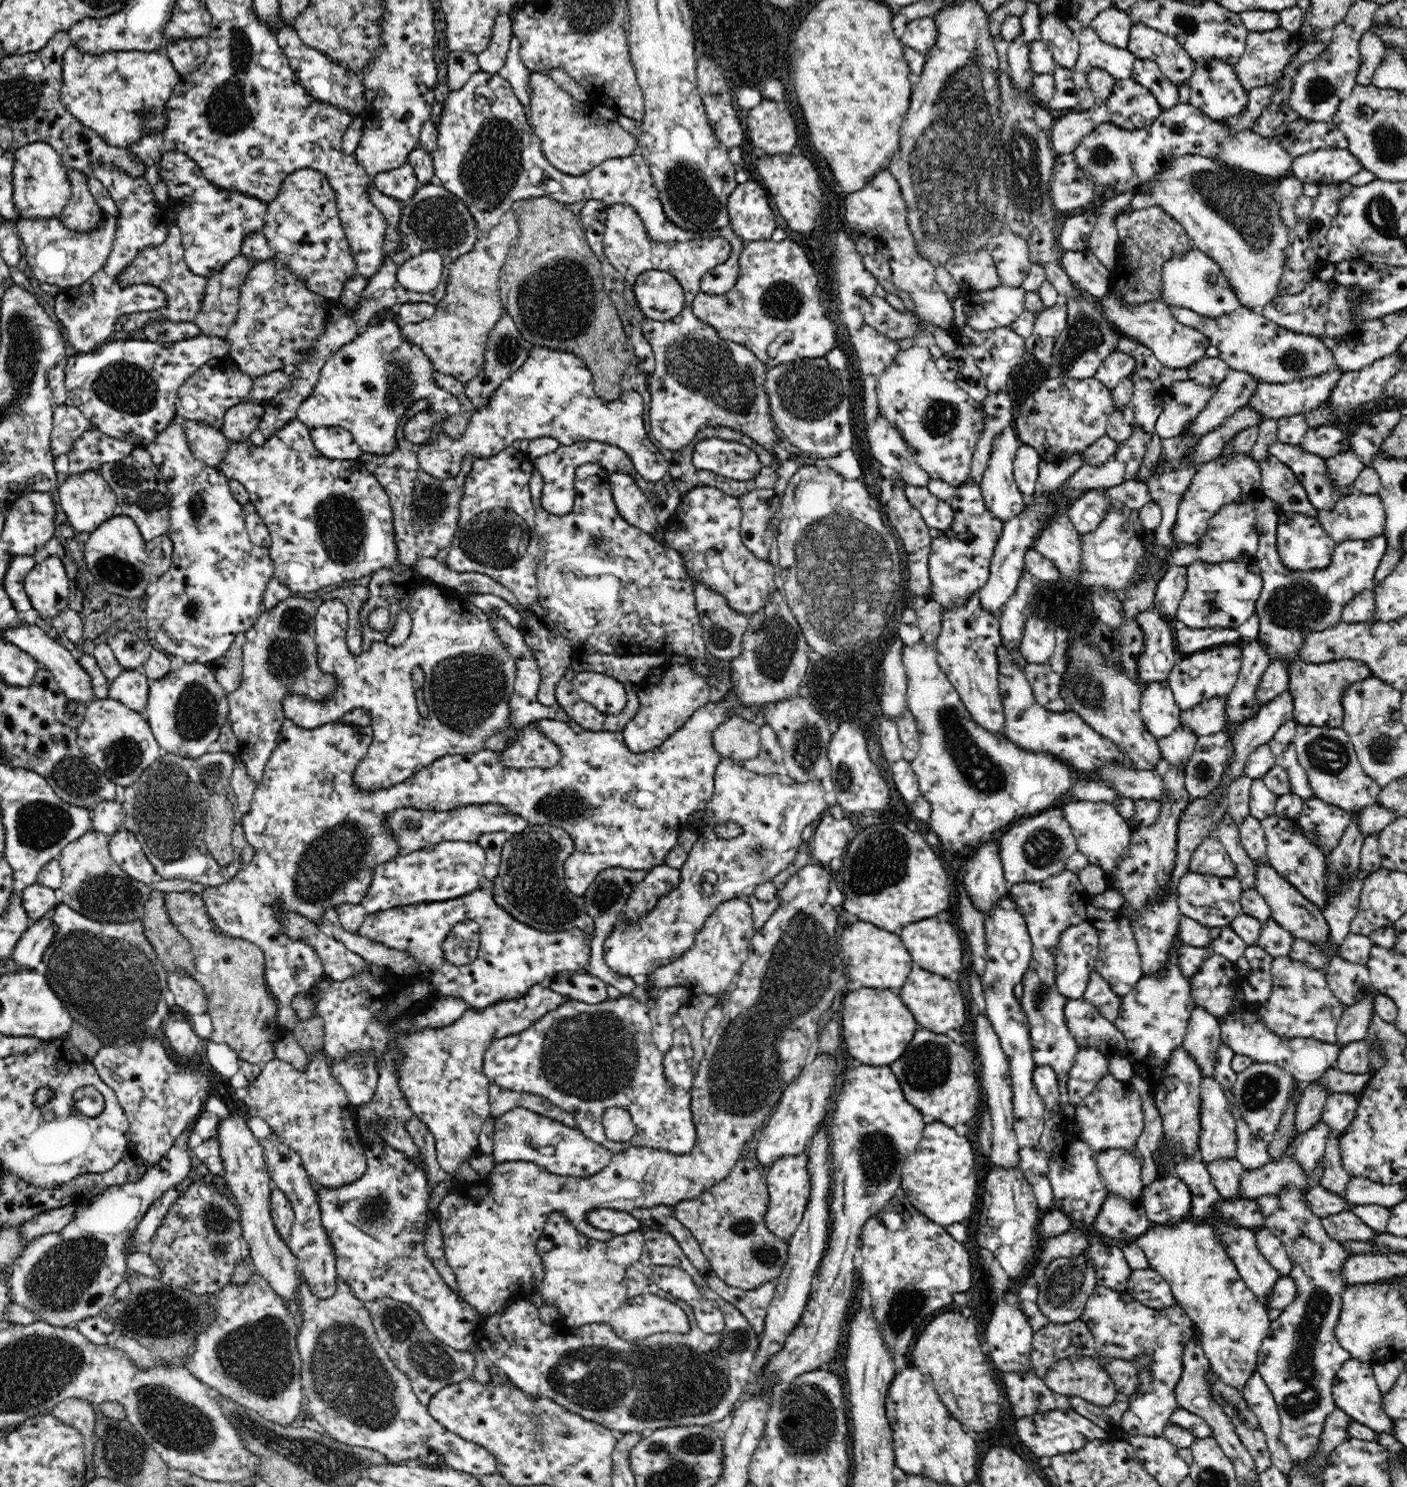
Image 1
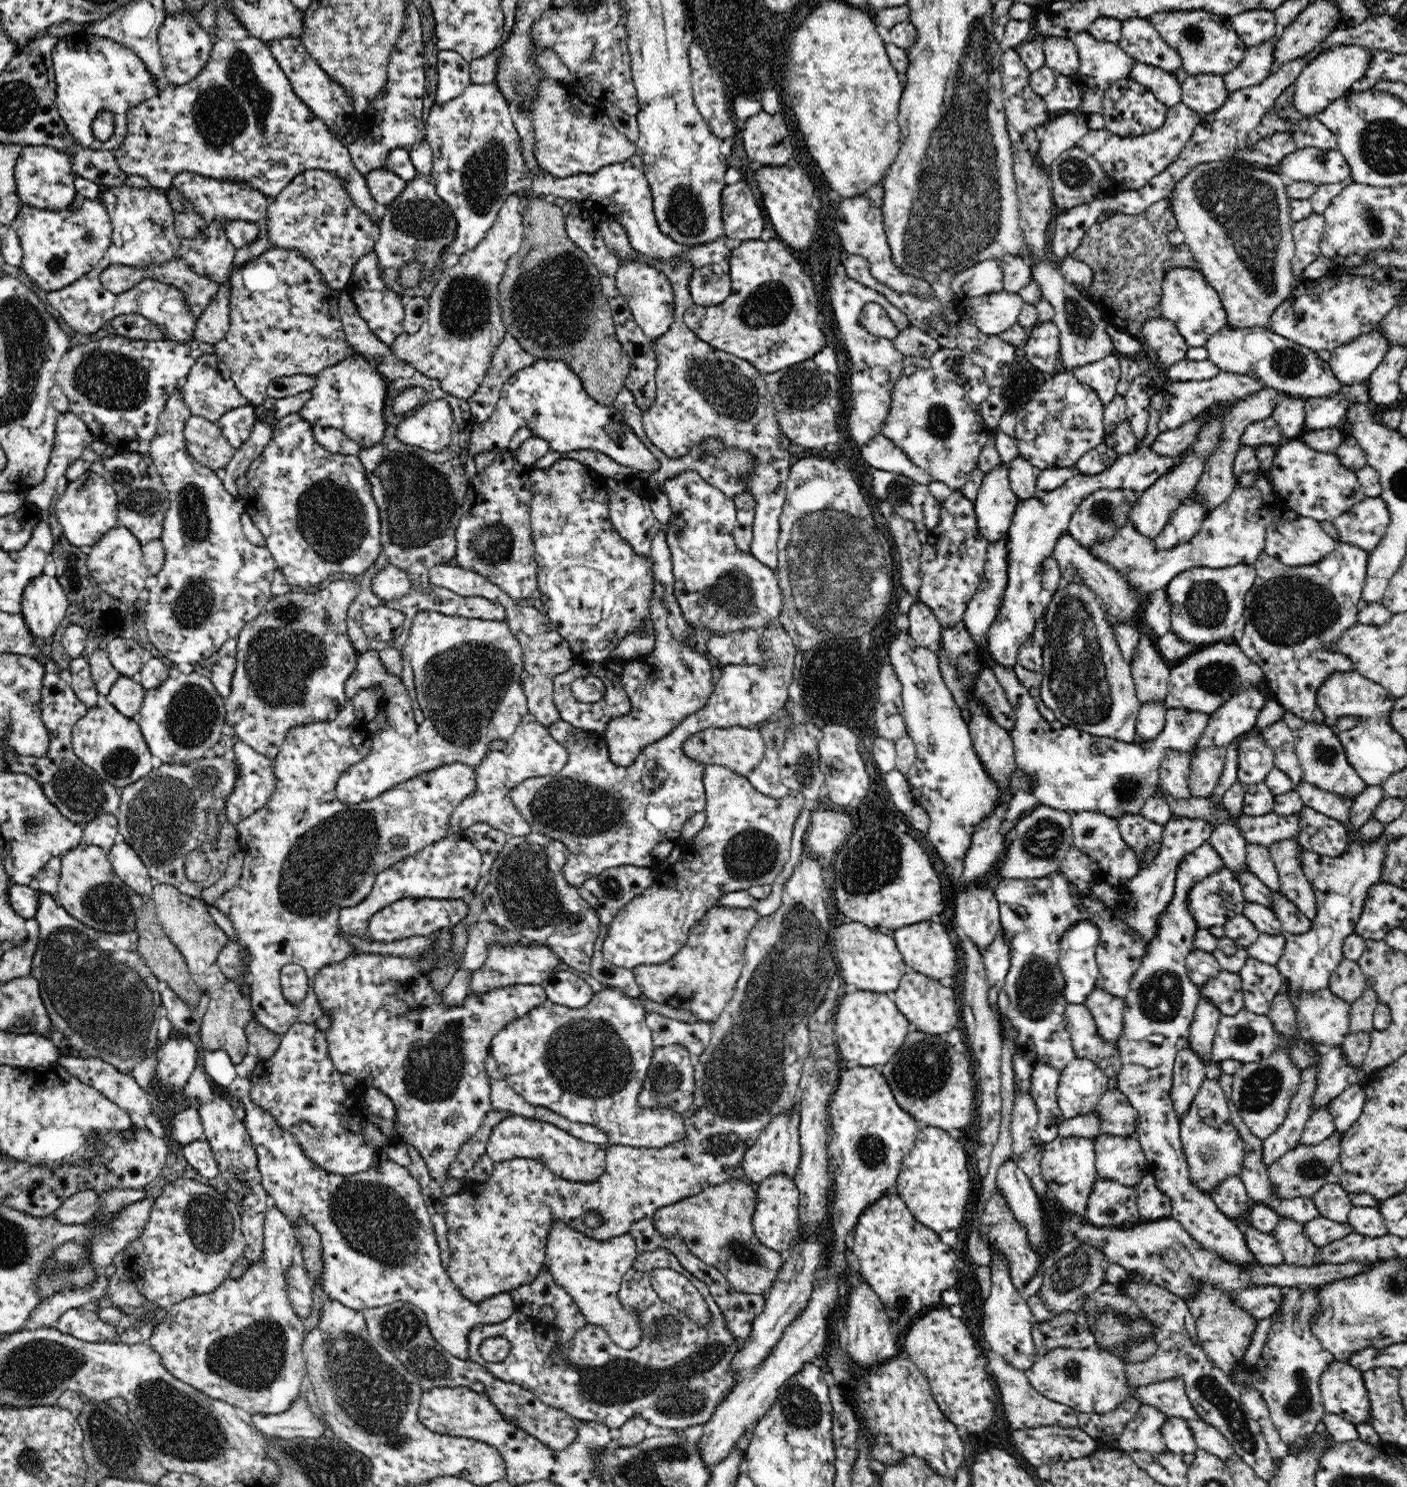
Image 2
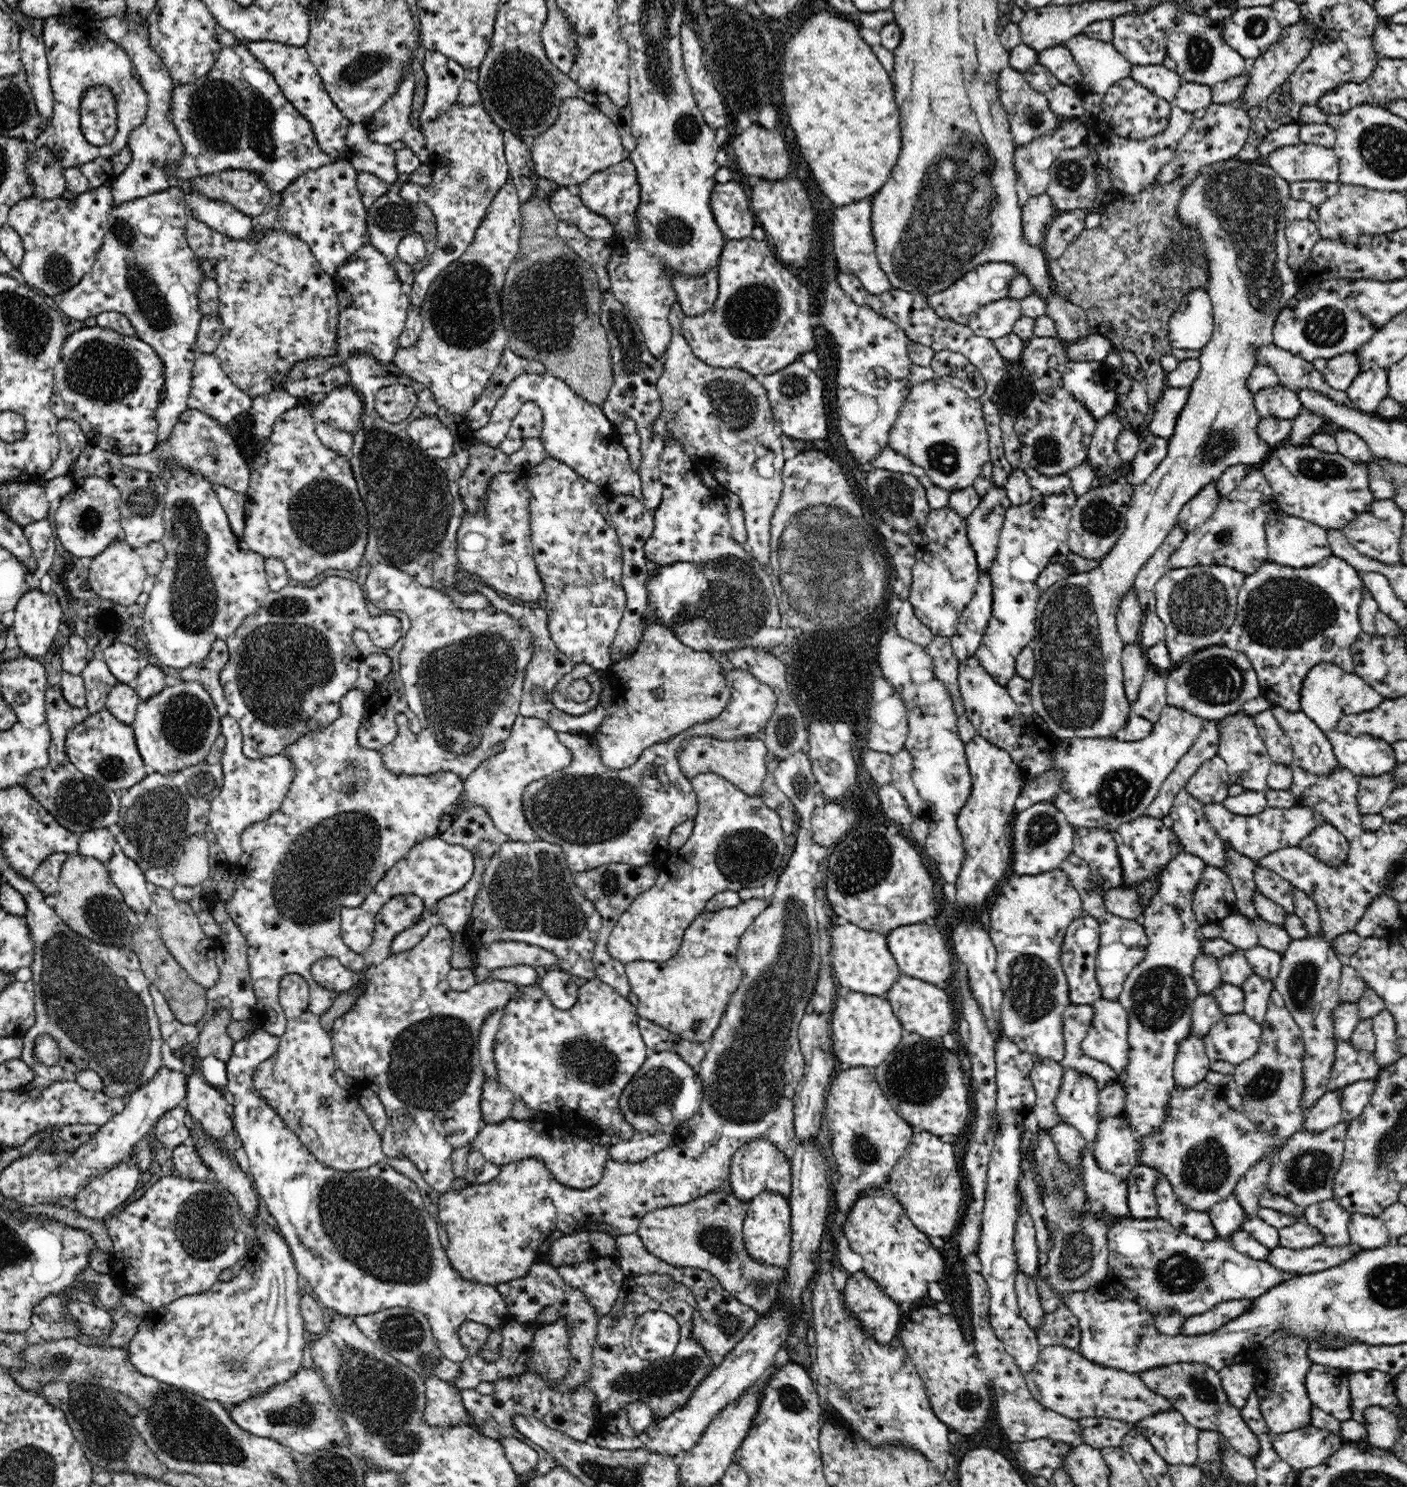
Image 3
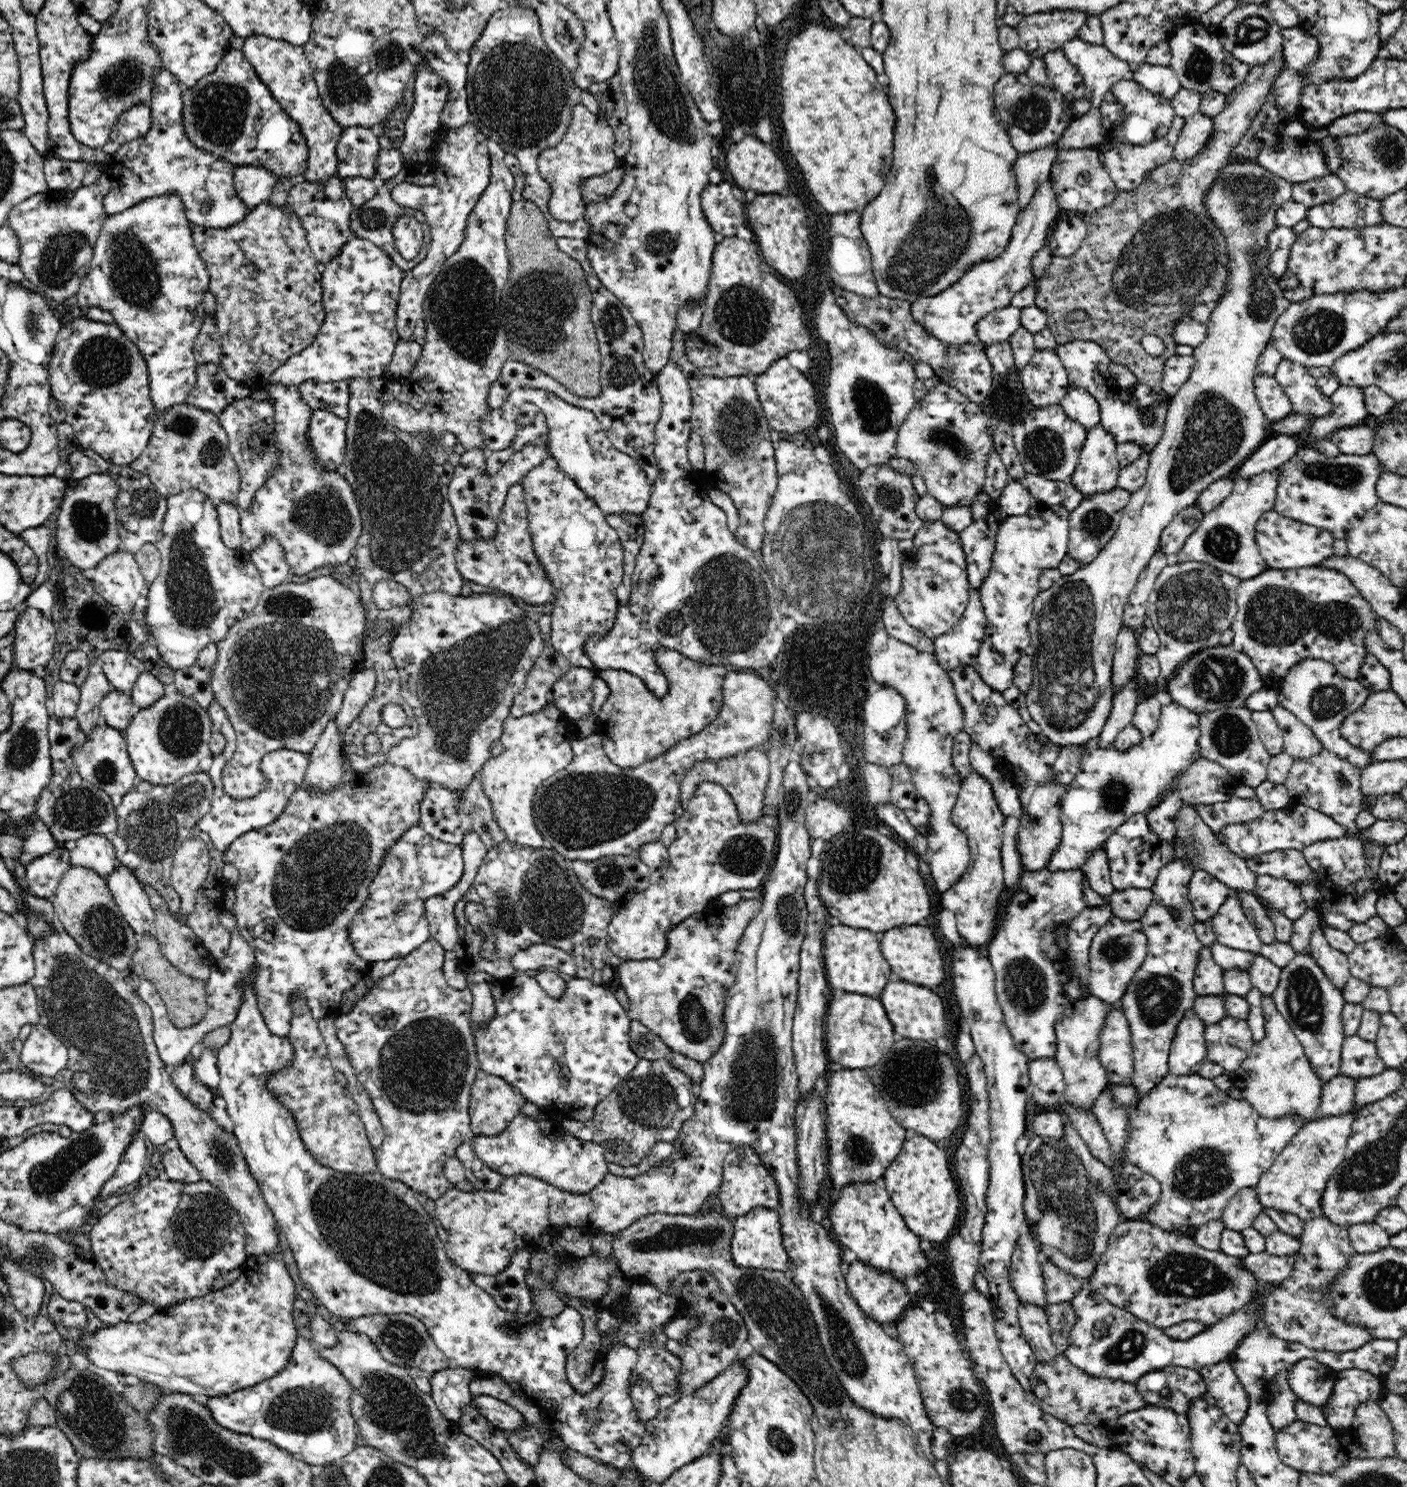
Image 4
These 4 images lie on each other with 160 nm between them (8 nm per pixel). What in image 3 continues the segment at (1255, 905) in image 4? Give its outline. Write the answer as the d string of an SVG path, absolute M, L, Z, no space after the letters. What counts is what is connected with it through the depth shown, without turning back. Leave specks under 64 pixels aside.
M1225 842L1226 868L1224 872L1230 877L1236 894L1236 907L1239 913L1248 918L1258 917L1253 897L1257 890L1255 885L1255 861L1245 854L1240 854L1230 843Z

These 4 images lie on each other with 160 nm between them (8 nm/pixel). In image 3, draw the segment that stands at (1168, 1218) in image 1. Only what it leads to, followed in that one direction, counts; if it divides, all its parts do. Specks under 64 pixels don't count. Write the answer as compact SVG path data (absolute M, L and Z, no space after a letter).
M1136 1165L1124 1179L1128 1185L1127 1201L1129 1216L1135 1219L1158 1217L1158 1203L1154 1186L1158 1182L1156 1169Z

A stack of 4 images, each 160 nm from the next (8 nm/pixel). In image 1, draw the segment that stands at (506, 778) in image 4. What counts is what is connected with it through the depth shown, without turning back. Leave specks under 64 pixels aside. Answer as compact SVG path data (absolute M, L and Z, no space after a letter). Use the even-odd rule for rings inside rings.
M536 721L523 724L520 729L514 729L513 733L510 745L501 750L504 769L551 770L560 763L562 759L560 748L536 727ZM490 803L468 804L464 807L446 811L444 814L442 812L424 812L423 810L402 808L394 810L390 816L386 816L385 824L395 835L403 854L431 847L448 840L477 843L478 838L488 832L506 832L516 836L529 826L526 820L511 813L506 807Z

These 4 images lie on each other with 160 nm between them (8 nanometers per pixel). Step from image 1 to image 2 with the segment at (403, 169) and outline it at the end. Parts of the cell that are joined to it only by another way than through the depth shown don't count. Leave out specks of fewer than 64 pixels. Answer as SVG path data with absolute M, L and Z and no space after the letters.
M385 168L372 170L364 175L370 194L375 200L375 204L385 204L392 202L404 190L406 180L402 180L394 172Z

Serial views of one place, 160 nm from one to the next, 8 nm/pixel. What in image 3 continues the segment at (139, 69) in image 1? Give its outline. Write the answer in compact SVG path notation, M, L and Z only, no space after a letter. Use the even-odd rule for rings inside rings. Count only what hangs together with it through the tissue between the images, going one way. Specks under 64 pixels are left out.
M56 15L44 19L43 24L43 39L45 47L47 48L47 61L49 64L49 76L52 90L54 93L55 104L53 105L53 115L51 116L51 125L48 125L47 129L44 129L40 136L37 136L35 141L36 150L34 154L28 158L26 162L26 175L28 175L29 182L34 185L34 197L40 197L42 200L52 200L56 197L62 196L67 190L66 181L63 177L63 172L67 168L79 167L86 164L86 162L92 162L99 157L110 159L116 154L120 154L120 150L127 146L127 142L130 136L130 132L134 128L138 128L146 118L147 110L149 106L148 95L143 89L143 86L133 68L130 57L124 50L124 47L116 44L113 40L108 38L108 44L94 44L92 38L94 36L86 36L86 46L70 46L78 40L84 40L80 38L82 34L78 34L80 30L74 30L74 27L70 25L70 16L68 15ZM94 85L102 85L110 88L110 91L114 93L116 97L116 110L117 110L117 131L114 138L104 146L92 146L83 135L81 131L80 118L80 99L83 92L88 87Z

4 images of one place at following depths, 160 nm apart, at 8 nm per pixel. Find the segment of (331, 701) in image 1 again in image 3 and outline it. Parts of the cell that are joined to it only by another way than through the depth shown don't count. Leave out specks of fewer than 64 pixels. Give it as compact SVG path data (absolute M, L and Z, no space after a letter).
M376 565L367 573L364 589L368 601L381 612L401 610L411 620L403 639L399 659L401 679L409 707L421 720L421 731L414 734L402 718L396 718L397 735L380 754L385 768L393 774L429 776L452 772L462 781L492 756L492 747L504 742L518 715L523 680L533 657L532 637L528 627L494 605L480 610L464 610L454 605L452 597L438 589L422 586L413 576L392 565Z

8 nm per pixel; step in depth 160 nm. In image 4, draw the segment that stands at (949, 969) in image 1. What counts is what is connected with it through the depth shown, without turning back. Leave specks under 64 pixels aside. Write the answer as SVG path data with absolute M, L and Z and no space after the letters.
M900 926L888 929L880 935L880 948L883 957L892 966L891 971L896 974L897 980L918 984L919 986L936 988L944 980L944 962L940 955L938 942L928 926Z

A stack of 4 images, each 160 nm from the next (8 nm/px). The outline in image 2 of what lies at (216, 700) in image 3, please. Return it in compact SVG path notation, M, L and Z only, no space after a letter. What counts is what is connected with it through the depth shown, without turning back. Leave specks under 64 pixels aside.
M237 639L224 641L218 652L212 656L193 664L193 672L209 678L220 696L228 698L231 691L231 682L236 668Z

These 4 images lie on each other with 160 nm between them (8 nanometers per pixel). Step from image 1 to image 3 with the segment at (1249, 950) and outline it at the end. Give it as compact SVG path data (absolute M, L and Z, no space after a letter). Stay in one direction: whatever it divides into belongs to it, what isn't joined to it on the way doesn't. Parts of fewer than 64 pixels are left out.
M1252 973L1242 984L1241 989L1245 998L1243 1012L1256 1024L1261 1025L1264 1022L1269 996L1275 989L1274 981Z

